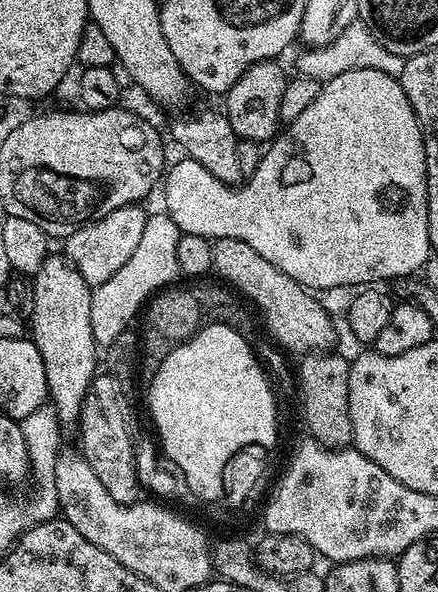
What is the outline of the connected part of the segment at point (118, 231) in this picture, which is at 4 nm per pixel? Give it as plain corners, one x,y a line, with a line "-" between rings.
140,204
122,206
100,220
85,224
73,236
67,237
65,244
68,245
62,249
63,255
78,270
78,274
82,274
89,286
106,282
106,278
111,278
125,264
126,258
134,254
142,239
142,230
146,230
147,217
148,214

